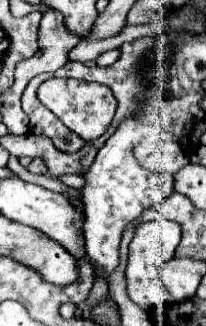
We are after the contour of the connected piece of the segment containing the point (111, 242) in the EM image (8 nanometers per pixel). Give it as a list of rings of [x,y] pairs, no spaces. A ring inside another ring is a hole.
[[[129,118],[125,120],[117,132],[105,142],[105,146],[97,152],[93,164],[79,174],[85,180],[81,188],[83,212],[85,212],[85,248],[91,264],[104,272],[105,277],[116,269],[120,261],[119,246],[125,224],[143,214],[143,210],[163,202],[171,196],[173,176],[165,172],[151,172],[141,168],[133,158],[133,148],[143,140],[147,128],[141,120]],[[97,246],[97,248],[95,248]]]

